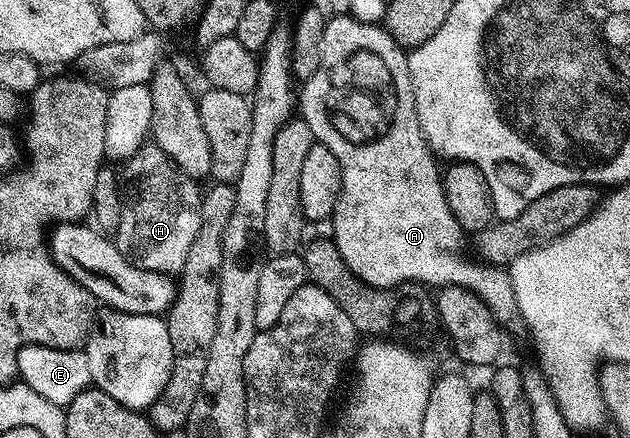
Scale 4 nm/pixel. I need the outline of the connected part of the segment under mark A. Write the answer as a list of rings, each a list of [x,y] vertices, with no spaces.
[[[332,16],[325,24],[320,56],[317,71],[303,79],[298,114],[310,124],[317,143],[338,156],[342,190],[330,219],[330,237],[342,260],[350,272],[378,288],[399,288],[405,282],[422,282],[432,288],[461,285],[465,281],[464,262],[455,246],[464,234],[446,204],[441,167],[436,167],[437,159],[420,127],[404,47],[384,31],[383,25]]]

